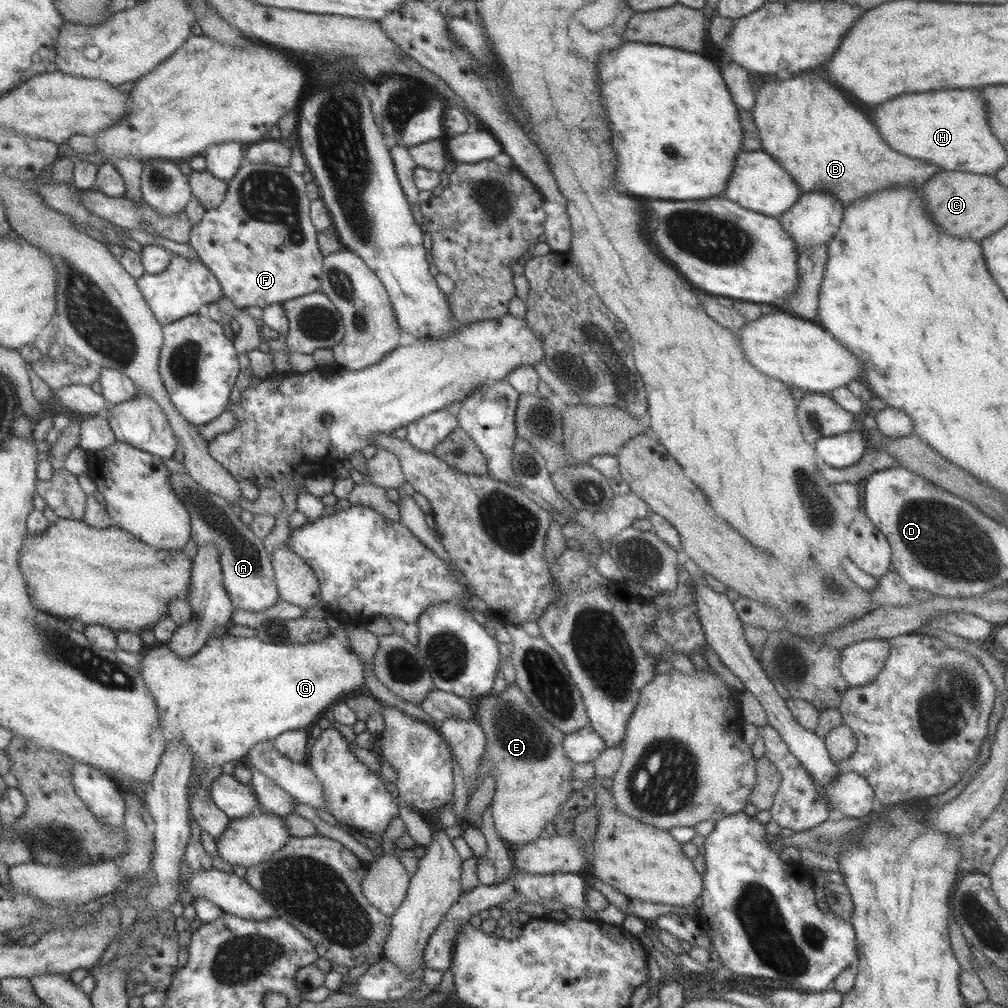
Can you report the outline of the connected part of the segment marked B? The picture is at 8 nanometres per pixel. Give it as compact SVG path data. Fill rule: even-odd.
M802 74L784 82L768 82L756 95L756 104L751 110L760 133L762 150L785 168L800 187L802 195L808 192L828 191L834 194L845 207L875 192L900 186L918 186L938 172L936 166L924 164L922 160L908 158L888 146L880 136L878 128L870 118L850 104L844 94L832 86L832 81L824 80L824 74Z

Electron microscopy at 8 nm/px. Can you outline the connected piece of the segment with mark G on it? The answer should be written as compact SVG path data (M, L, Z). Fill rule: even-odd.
M331 619L329 622L330 632L328 636L325 636L320 641L309 642L308 644L276 644L276 643L267 643L263 640L260 640L258 637L242 637L242 636L232 636L226 634L221 637L214 637L213 639L208 639L207 643L198 651L194 656L189 656L186 660L182 657L179 657L174 650L169 648L168 644L153 644L151 646L147 646L144 652L141 654L140 660L140 675L142 676L142 681L146 685L146 688L150 691L150 694L154 697L156 701L156 712L159 716L159 723L161 728L161 733L165 738L166 748L168 744L171 742L175 742L175 740L183 740L188 747L189 752L191 752L193 758L193 773L199 774L199 783L193 788L193 791L189 795L189 814L191 814L191 818L196 820L196 822L200 825L200 828L206 830L208 834L213 836L214 838L218 838L230 822L230 817L216 806L216 803L213 801L211 797L211 793L206 791L204 785L202 785L201 780L206 778L206 774L210 768L214 768L214 766L222 766L226 764L226 762L235 762L240 760L240 758L244 758L244 756L248 756L250 749L260 742L264 742L265 740L271 741L274 740L277 736L280 736L283 732L298 730L298 729L310 729L315 724L315 718L324 710L324 708L328 708L330 704L336 704L336 702L342 700L346 695L350 695L352 693L363 692L360 690L362 685L365 685L364 679L364 671L366 670L365 666L363 666L363 661L360 660L360 657L352 652L352 649L349 645L349 636L347 636L347 627L345 622L335 621Z

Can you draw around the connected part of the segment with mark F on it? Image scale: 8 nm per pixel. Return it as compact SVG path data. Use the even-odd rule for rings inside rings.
M249 163L238 169L238 172L228 182L228 192L224 201L222 201L215 209L206 209L202 220L192 227L189 243L196 250L200 261L202 261L218 279L223 288L224 296L230 298L236 306L241 309L246 307L258 306L266 308L272 304L283 303L284 301L298 298L310 293L314 293L321 288L321 275L323 274L324 256L319 249L317 234L319 233L311 221L311 200L307 192L307 182L304 180L303 174L295 172L290 166L279 167L275 164L254 164Z

